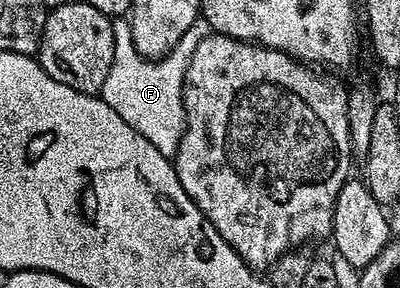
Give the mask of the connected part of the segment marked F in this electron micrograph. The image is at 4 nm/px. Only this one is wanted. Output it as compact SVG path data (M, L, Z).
M201 16L196 18L189 32L181 36L179 43L168 54L152 60L144 58L133 44L131 24L126 17L116 17L114 24L113 64L109 64L109 76L105 76L102 100L117 112L117 116L121 116L121 120L125 120L125 124L129 124L129 128L141 132L141 136L145 136L145 140L149 140L149 144L153 144L157 152L174 159L181 144L181 136L187 131L183 107L183 77L197 44L212 33L211 25Z

